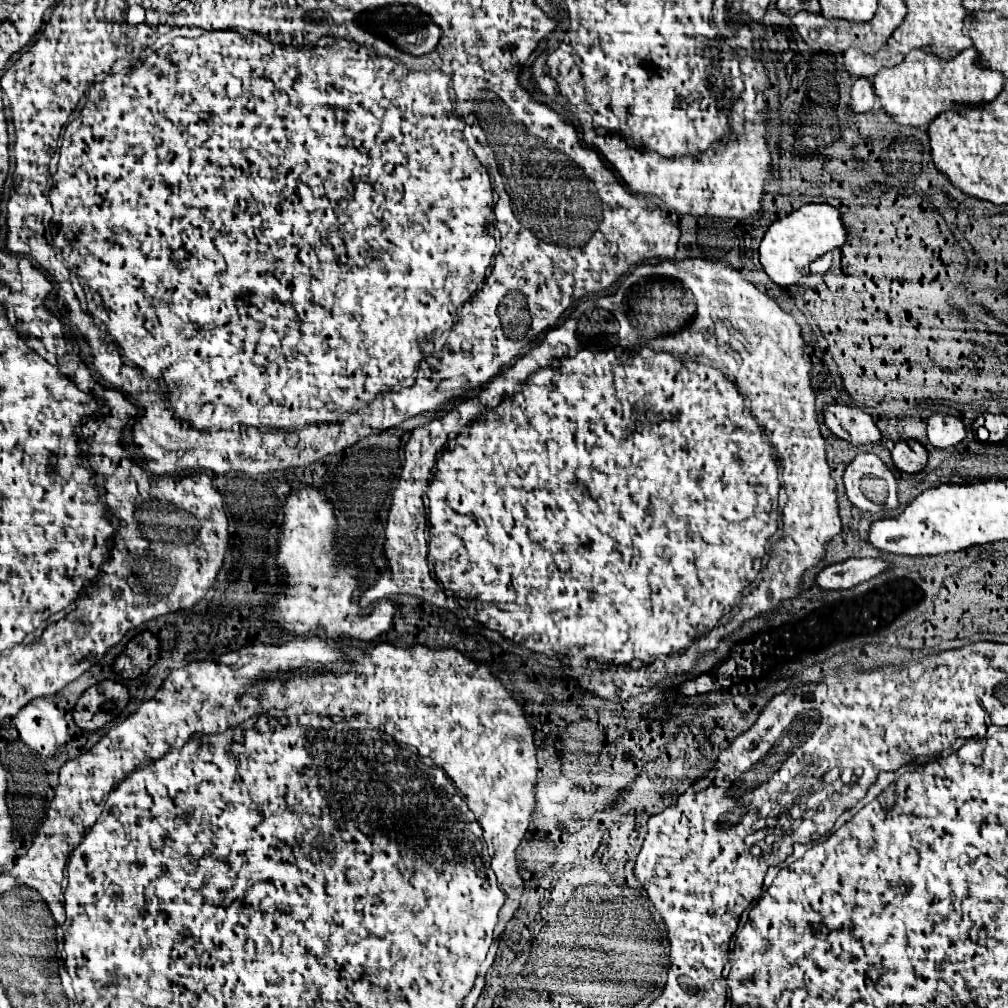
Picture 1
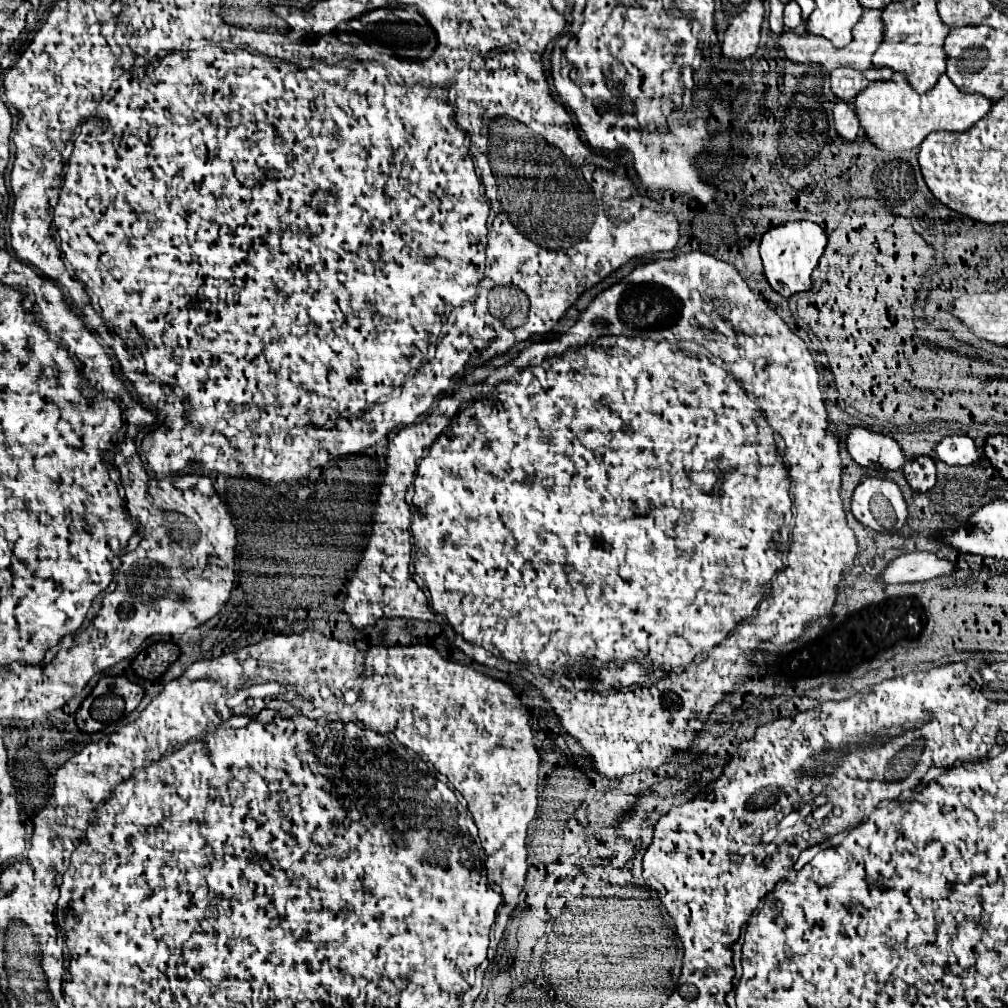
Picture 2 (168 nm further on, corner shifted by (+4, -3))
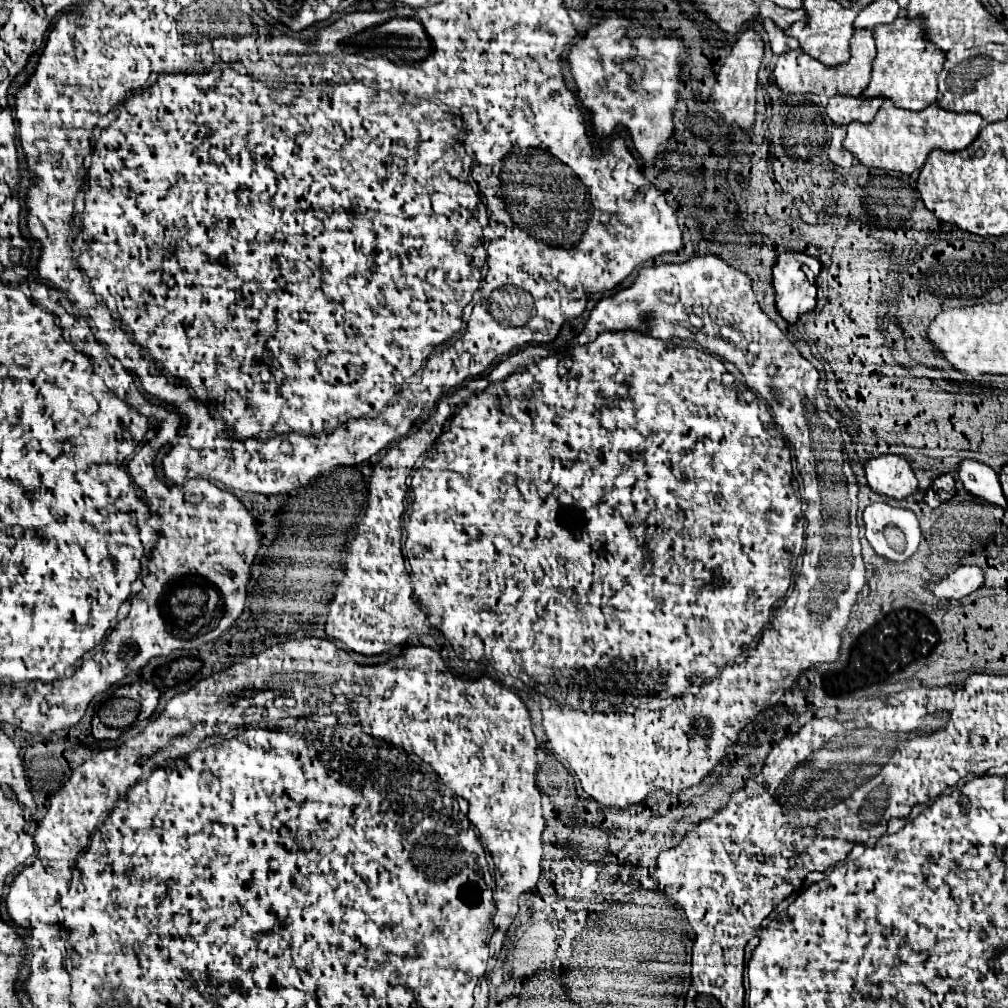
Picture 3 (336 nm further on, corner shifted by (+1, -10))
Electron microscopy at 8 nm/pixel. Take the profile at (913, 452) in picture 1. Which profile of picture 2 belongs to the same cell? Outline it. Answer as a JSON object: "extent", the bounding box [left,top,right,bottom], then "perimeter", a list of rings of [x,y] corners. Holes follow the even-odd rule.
{"extent":[903,457,937,493],"perimeter":[[[917,457],[909,463],[905,463],[903,471],[905,471],[905,477],[907,477],[909,485],[919,493],[925,493],[925,491],[933,489],[935,483],[937,483],[935,461],[929,459],[929,457]]]}

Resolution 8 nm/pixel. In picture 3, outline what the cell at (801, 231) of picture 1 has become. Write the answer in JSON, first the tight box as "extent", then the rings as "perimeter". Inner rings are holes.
{"extent":[774,250,820,324],"perimeter":[[[786,250],[774,264],[774,290],[776,308],[784,320],[794,324],[800,314],[814,310],[816,306],[816,276],[820,272],[820,260],[806,252]]]}

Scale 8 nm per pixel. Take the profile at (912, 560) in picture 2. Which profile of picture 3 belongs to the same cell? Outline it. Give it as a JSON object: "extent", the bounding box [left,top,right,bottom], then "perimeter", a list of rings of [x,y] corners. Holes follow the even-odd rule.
{"extent":[922,566,984,600],"perimeter":[[[960,566],[952,574],[942,580],[924,580],[922,586],[938,598],[954,598],[960,600],[980,588],[984,582],[984,574],[978,566]]]}

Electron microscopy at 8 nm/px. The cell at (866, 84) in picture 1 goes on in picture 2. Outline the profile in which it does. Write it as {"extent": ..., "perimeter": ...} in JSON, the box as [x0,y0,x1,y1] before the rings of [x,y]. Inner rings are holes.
{"extent":[833,103,859,141],"perimeter":[[[837,103],[833,109],[833,121],[835,121],[835,131],[839,133],[841,139],[845,141],[855,141],[859,135],[859,121],[855,119],[853,107],[845,103]]]}

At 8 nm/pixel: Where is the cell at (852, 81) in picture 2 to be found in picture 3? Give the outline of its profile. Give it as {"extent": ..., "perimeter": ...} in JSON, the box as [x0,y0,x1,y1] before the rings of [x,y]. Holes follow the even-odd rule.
{"extent":[826,94,882,124],"perimeter":[[[836,94],[830,98],[830,104],[826,106],[826,114],[832,118],[834,124],[850,124],[854,120],[858,122],[870,122],[878,108],[882,106],[882,98],[846,98],[846,94]]]}

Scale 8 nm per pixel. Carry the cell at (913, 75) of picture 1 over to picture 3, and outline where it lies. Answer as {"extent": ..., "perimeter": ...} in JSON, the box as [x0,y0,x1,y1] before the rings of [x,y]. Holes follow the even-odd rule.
{"extent":[844,100,984,174],"perimeter":[[[884,100],[870,124],[850,122],[844,148],[850,150],[864,166],[912,174],[924,166],[928,152],[934,148],[950,152],[968,148],[980,134],[982,126],[984,118],[980,114],[954,114],[950,110],[942,110],[938,104],[930,104],[920,112],[912,112],[894,106],[890,100]]]}

